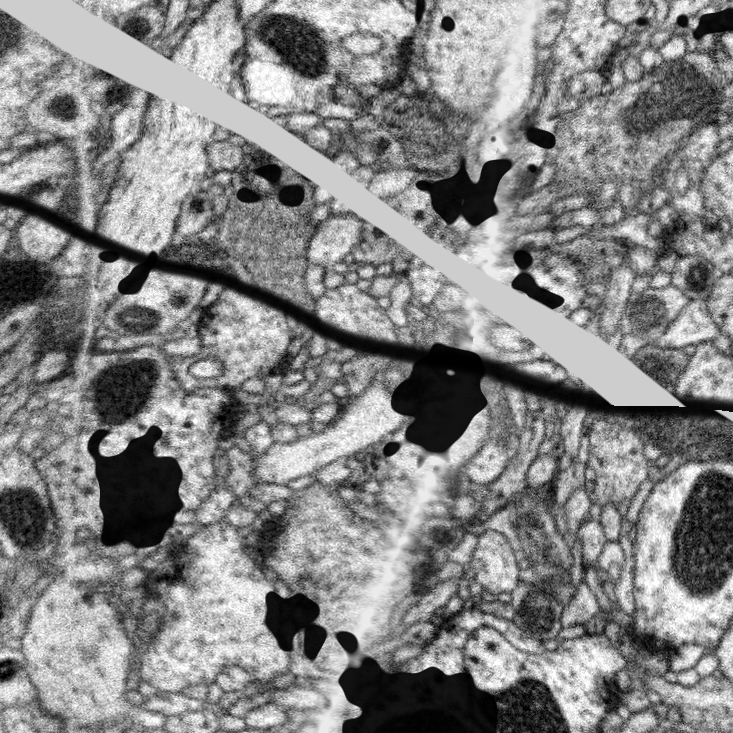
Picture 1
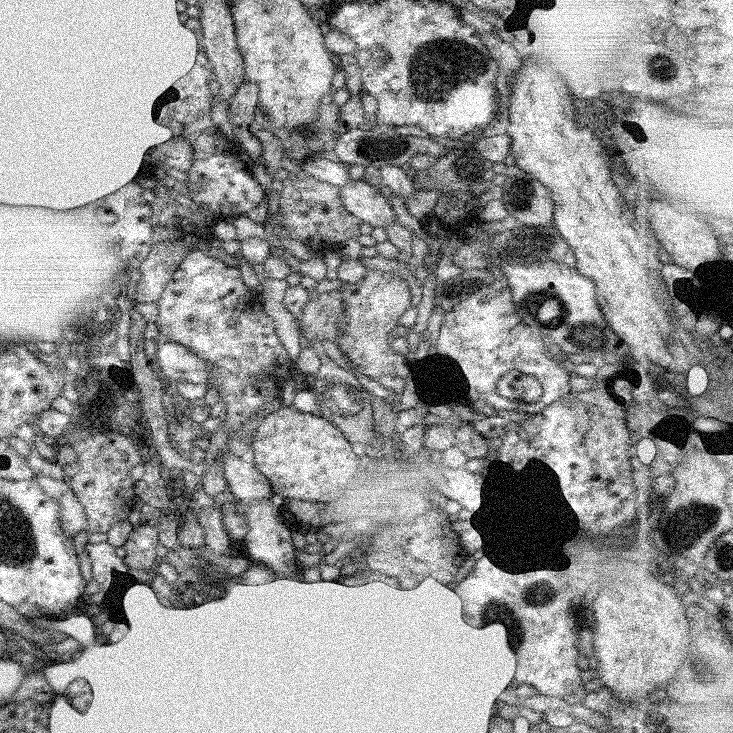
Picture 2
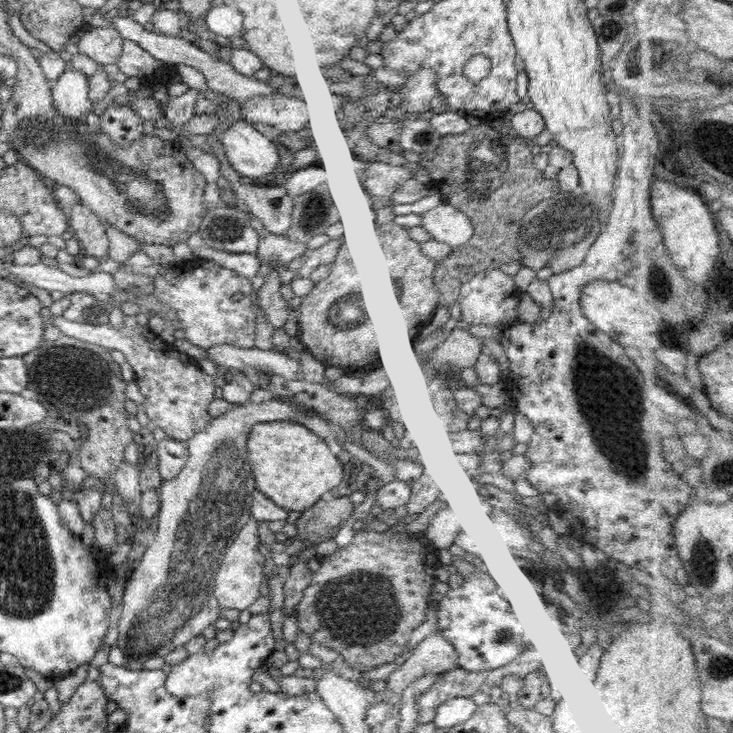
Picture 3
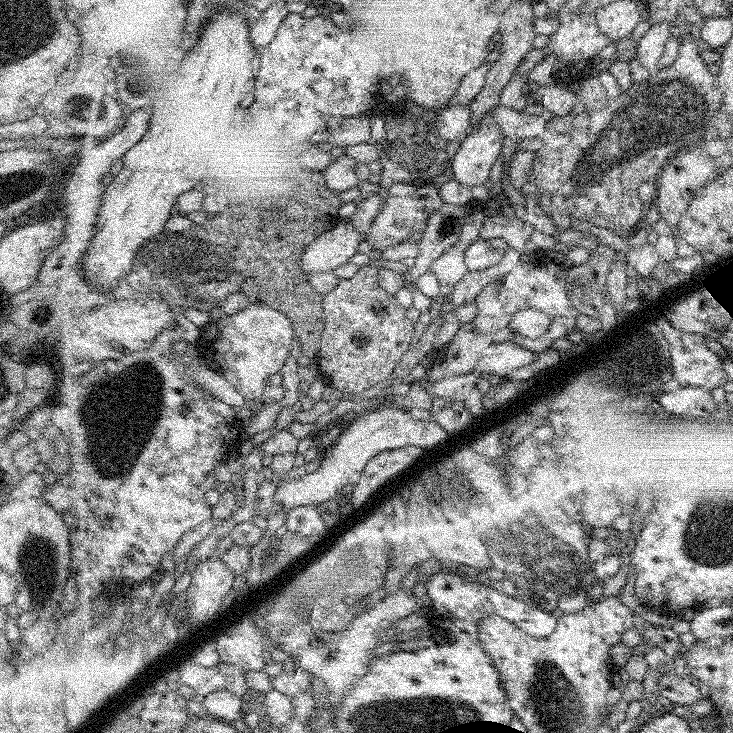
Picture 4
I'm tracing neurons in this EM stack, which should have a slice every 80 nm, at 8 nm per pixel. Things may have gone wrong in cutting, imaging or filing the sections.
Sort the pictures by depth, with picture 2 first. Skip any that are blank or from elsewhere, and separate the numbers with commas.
2, 1, 4, 3

